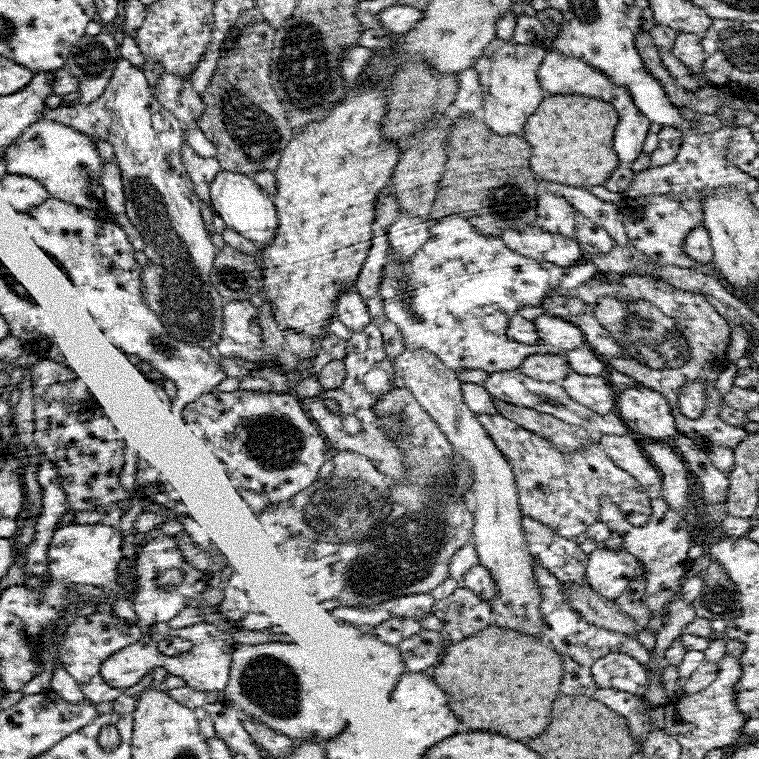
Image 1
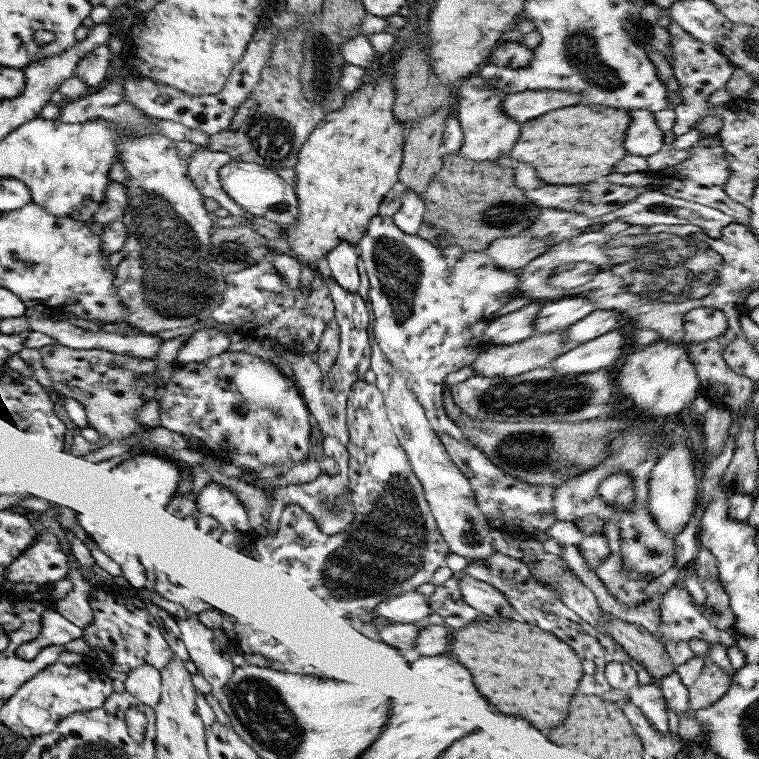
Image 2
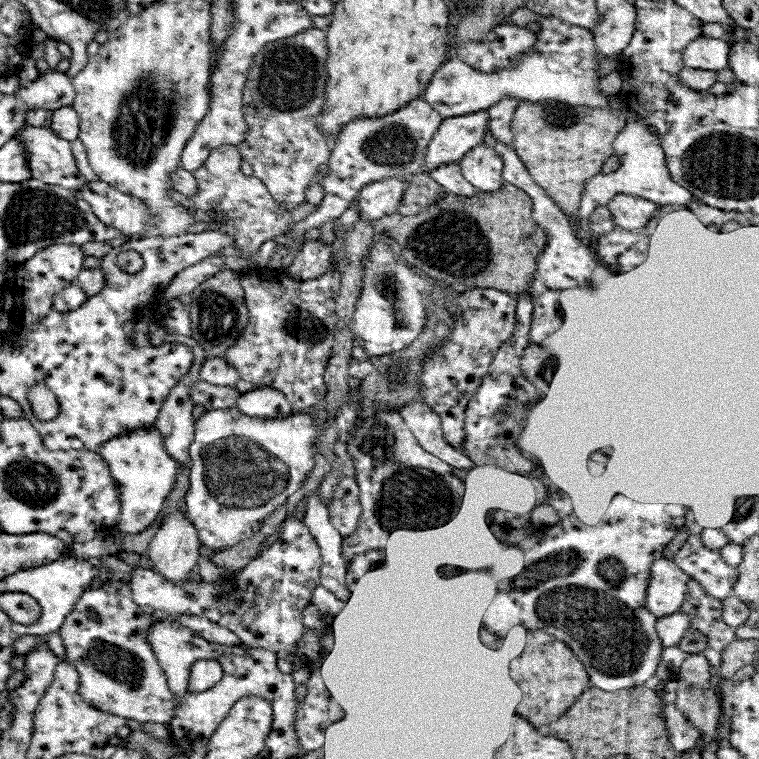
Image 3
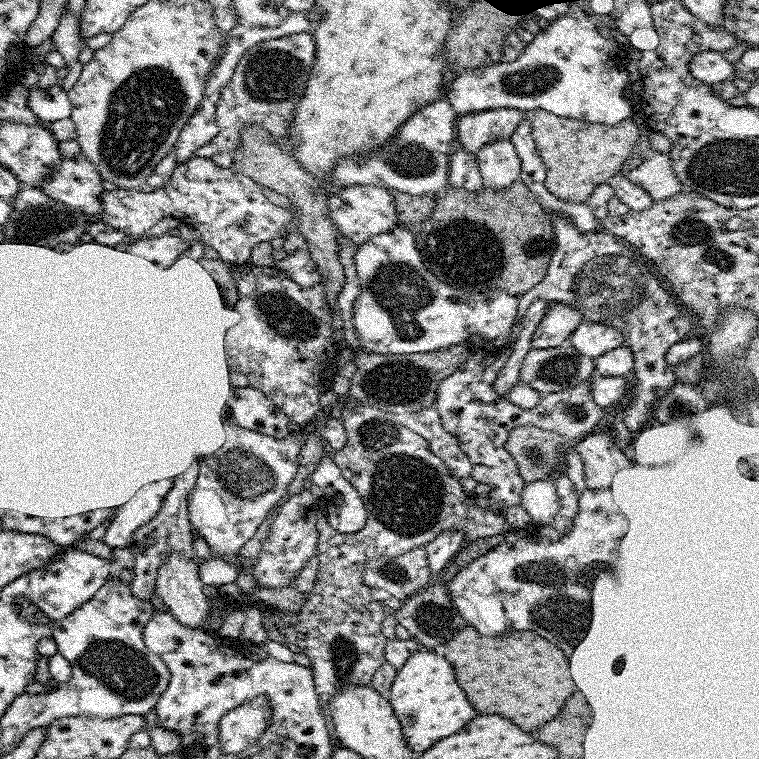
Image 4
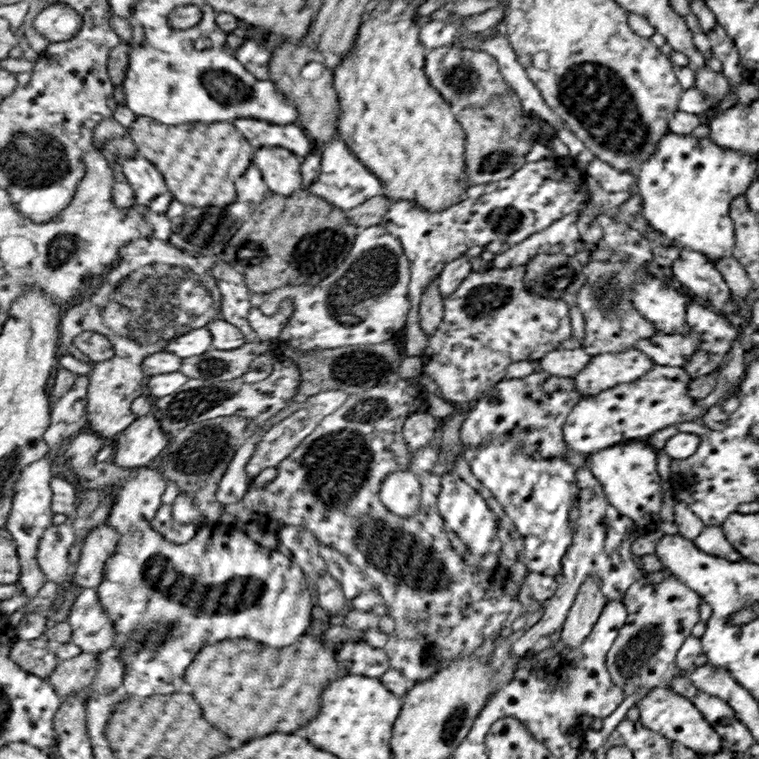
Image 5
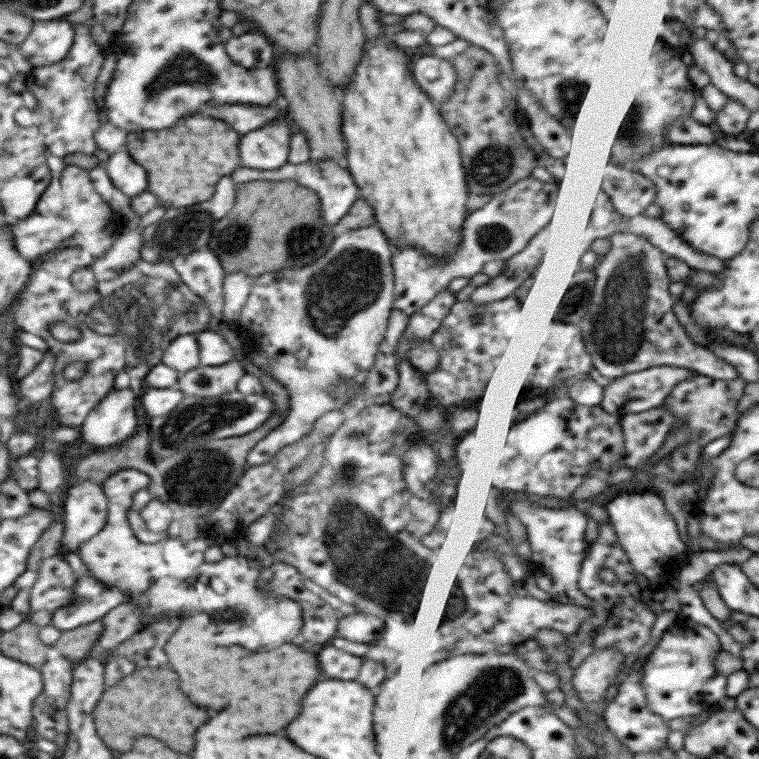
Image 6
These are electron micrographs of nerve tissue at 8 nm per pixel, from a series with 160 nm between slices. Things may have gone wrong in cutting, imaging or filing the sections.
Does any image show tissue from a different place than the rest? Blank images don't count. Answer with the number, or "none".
none

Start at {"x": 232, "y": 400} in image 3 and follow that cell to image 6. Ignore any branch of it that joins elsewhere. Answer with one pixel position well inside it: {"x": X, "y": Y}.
{"x": 636, "y": 394}

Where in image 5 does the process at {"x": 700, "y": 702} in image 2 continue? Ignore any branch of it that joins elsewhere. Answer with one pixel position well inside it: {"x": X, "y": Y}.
{"x": 37, "y": 657}

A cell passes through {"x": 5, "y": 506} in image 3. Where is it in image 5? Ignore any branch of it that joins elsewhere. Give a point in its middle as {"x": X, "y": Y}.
{"x": 719, "y": 477}

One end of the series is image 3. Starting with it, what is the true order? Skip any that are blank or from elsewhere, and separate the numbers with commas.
3, 4, 5, 6, 2, 1

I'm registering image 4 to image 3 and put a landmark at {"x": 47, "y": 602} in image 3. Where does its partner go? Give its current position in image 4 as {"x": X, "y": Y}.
{"x": 49, "y": 603}

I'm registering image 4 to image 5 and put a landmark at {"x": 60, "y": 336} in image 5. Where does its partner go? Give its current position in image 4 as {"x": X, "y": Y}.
{"x": 705, "y": 318}

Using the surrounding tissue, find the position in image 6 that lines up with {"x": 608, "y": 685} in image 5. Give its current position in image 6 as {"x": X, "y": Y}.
{"x": 634, "y": 724}

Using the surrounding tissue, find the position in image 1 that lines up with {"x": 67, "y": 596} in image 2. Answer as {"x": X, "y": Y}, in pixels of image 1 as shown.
{"x": 39, "y": 636}

